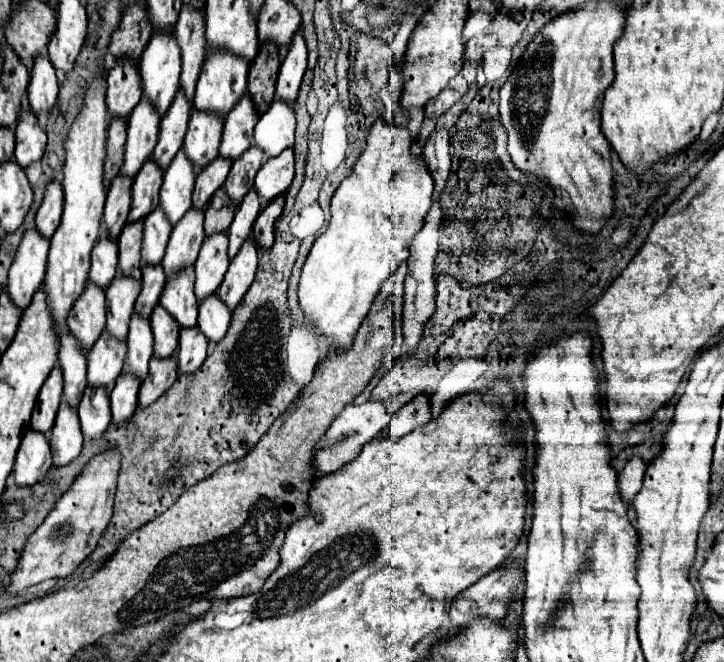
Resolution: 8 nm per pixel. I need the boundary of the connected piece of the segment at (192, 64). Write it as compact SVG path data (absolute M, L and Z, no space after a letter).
M182 9L176 23L176 39L182 49L180 85L186 97L194 99L196 81L204 63L204 9Z

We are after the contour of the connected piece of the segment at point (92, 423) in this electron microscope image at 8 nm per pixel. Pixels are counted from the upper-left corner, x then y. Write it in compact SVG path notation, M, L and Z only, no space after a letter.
M86 389L80 399L78 413L84 437L86 439L102 437L112 419L108 393L104 393L104 389Z

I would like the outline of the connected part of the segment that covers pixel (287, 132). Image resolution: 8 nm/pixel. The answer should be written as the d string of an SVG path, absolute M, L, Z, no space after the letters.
M274 101L254 127L254 143L264 151L264 161L294 145L294 129L296 117L292 105Z

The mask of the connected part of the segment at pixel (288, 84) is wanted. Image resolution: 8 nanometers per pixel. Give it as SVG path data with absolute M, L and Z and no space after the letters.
M302 29L296 31L296 37L292 37L292 45L288 47L288 53L280 65L280 75L276 81L276 97L282 101L294 101L298 95L298 87L302 83L304 71L306 71L306 41L302 35Z

